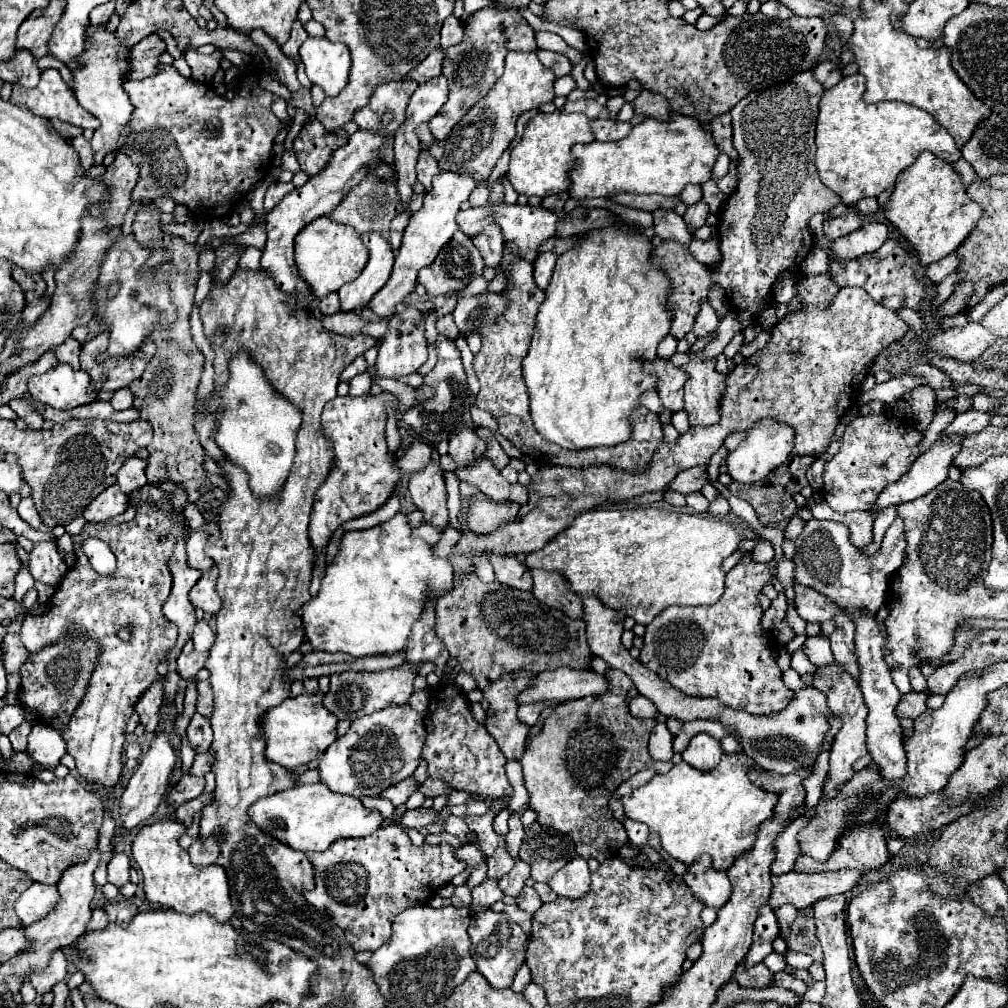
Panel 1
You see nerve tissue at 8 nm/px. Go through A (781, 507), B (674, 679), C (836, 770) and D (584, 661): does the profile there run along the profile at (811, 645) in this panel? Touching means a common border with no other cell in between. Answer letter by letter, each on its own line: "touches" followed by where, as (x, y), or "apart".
A: apart
B: apart
C: touches (826, 664)
D: apart

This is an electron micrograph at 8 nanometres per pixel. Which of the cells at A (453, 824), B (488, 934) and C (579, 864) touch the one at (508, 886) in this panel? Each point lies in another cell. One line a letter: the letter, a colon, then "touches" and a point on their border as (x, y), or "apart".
A: apart
B: apart
C: apart

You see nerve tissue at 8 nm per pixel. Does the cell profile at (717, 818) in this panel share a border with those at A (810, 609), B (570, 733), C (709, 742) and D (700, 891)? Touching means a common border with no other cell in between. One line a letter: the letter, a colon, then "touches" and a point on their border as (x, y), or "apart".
A: apart
B: touches (667, 771)
C: touches (701, 769)
D: touches (710, 861)

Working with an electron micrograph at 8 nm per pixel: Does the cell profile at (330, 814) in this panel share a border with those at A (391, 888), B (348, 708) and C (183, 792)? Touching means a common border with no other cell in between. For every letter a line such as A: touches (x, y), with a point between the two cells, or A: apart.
A: touches (345, 837)
B: apart
C: apart

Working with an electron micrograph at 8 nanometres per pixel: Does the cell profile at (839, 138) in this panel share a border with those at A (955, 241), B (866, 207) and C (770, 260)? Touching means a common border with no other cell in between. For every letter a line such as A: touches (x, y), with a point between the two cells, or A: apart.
A: touches (916, 159)
B: touches (862, 199)
C: touches (815, 153)

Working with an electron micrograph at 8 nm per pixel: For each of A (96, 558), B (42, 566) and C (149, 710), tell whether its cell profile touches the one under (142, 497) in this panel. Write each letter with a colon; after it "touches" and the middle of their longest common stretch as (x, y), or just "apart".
A: touches (88, 557)
B: touches (62, 578)
C: touches (143, 693)

